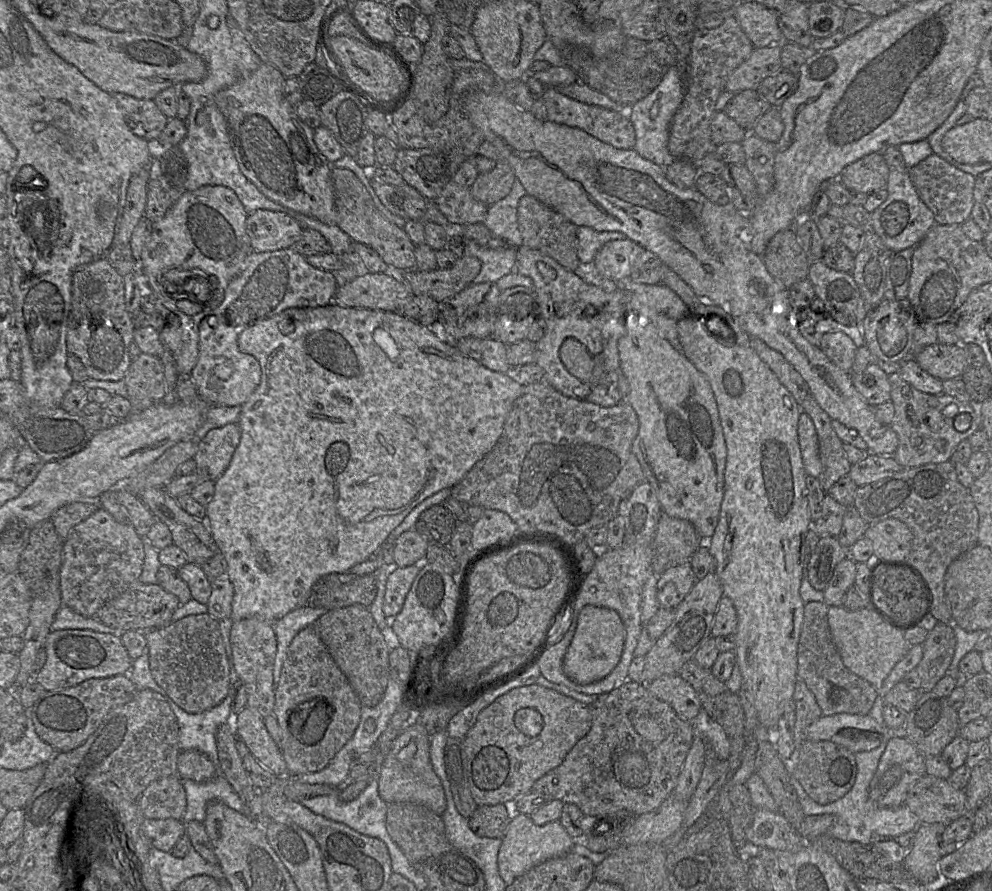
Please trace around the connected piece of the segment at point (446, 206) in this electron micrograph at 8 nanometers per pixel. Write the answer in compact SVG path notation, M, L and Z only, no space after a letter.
M453 179L432 202L447 219L450 231L454 226L483 223L489 207L476 200L470 188L457 184Z

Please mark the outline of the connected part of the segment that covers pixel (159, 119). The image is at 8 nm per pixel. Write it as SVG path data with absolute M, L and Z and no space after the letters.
M111 94L123 110L126 122L136 136L154 144L165 128L168 118L153 100L137 99L126 94Z

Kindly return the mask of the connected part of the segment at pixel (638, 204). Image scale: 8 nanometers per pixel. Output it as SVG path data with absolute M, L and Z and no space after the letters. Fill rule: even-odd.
M472 91L467 93L462 100L462 108L470 121L481 131L485 140L492 143L498 151L500 158L505 159L512 167L516 179L523 185L526 194L535 197L543 204L553 208L562 214L567 220L576 226L587 226L596 231L618 231L623 233L626 238L632 240L639 246L655 254L661 263L673 272L675 272L702 300L710 304L722 307L728 312L739 326L751 337L762 340L768 347L779 352L785 360L801 375L808 386L810 395L815 399L818 405L829 415L831 420L837 420L849 429L855 429L867 444L867 451L879 456L893 456L898 448L898 437L890 425L881 423L861 397L852 383L851 375L837 367L820 349L820 347L811 344L800 333L798 328L798 309L793 308L790 303L789 289L775 279L767 270L762 256L748 250L748 244L742 240L744 228L749 228L749 214L737 211L731 203L728 205L718 205L711 202L695 188L679 188L671 183L665 175L663 166L657 165L650 160L641 157L635 150L618 149L610 144L600 141L594 136L588 134L582 129L570 127L563 124L557 124L549 120L538 120L530 111L525 111L510 101L501 93L487 94L482 91ZM774 299L787 299L790 307L789 311L782 315L771 313L771 306Z

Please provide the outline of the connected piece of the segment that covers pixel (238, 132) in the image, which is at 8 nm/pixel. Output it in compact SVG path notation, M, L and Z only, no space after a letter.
M262 63L247 78L220 90L214 103L223 114L240 171L272 201L328 225L337 225L332 163L317 148L314 129L297 116L284 97L285 77Z

